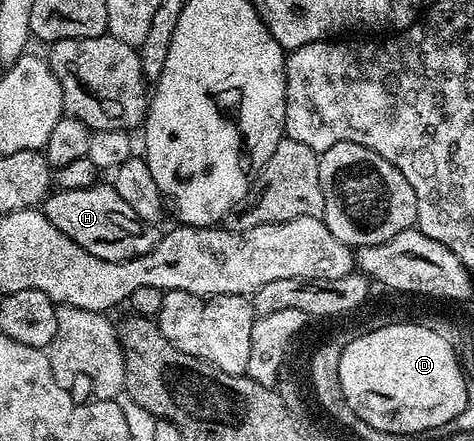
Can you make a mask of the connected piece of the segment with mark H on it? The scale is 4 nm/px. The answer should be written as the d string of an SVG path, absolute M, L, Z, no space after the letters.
M97 183L81 189L56 189L42 202L42 211L62 235L74 239L78 247L107 261L129 261L154 251L162 233L153 222L138 219L111 183Z

